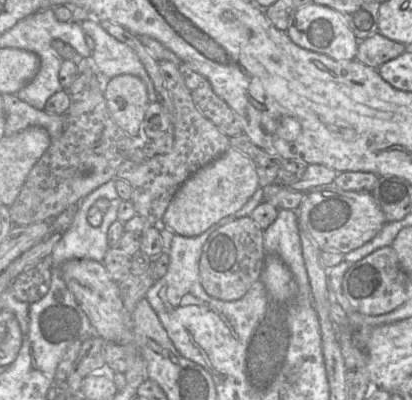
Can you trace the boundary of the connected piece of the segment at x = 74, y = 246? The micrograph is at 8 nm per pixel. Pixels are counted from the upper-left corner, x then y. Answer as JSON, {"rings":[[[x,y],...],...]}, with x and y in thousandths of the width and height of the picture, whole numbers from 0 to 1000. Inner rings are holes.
{"rings":[[[272,448],[262,458],[226,478],[221,485],[216,485],[189,508],[189,525],[175,563],[150,588],[148,598],[133,613],[124,635],[124,648],[131,668],[146,668],[160,653],[172,648],[221,648],[235,655],[250,653],[255,635],[267,618],[260,600],[262,573],[274,555],[286,550],[286,518],[299,505],[299,500],[286,490],[279,468],[279,453],[279,448]],[[248,495],[265,500],[267,515],[262,525],[252,533],[245,563],[238,568],[226,568],[214,558],[211,550],[214,528],[235,500]]]}

